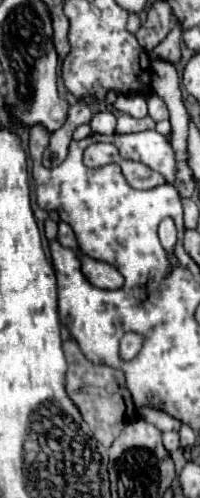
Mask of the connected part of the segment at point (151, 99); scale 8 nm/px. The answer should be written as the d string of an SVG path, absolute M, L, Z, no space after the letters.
M151 93L147 97L147 105L149 105L149 115L155 119L155 121L163 121L163 119L169 119L169 111L163 103L163 99L155 93Z

